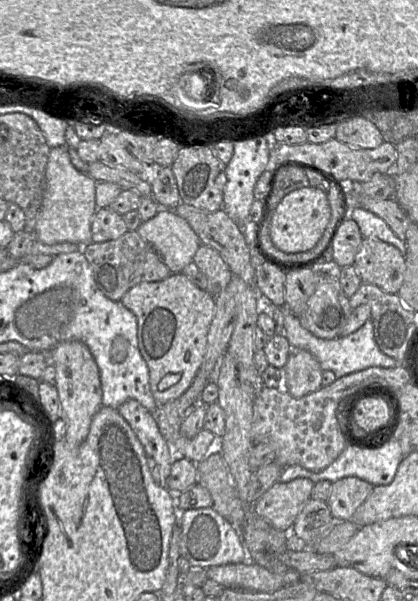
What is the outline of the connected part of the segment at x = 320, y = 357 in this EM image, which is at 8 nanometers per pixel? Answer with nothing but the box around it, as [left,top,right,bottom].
[303,319,401,378]

